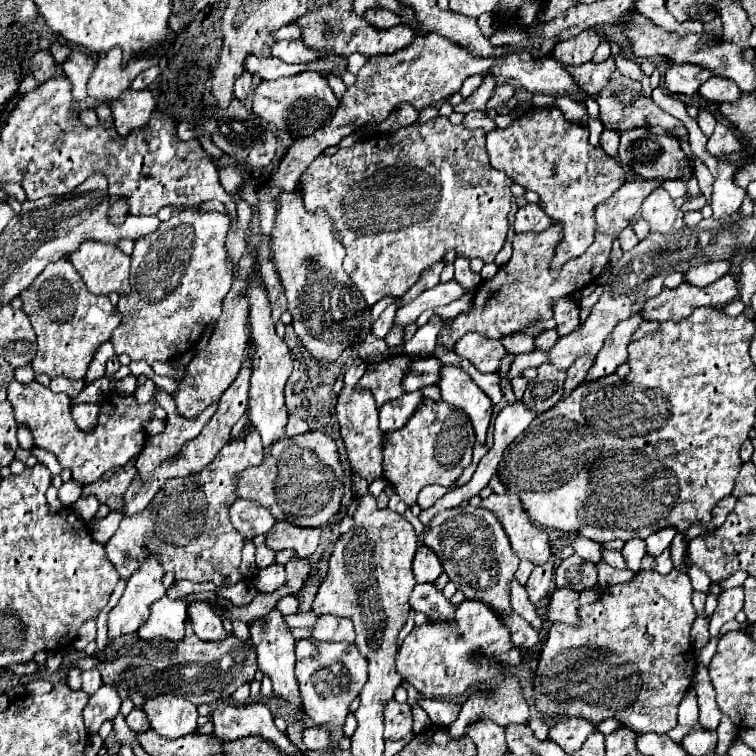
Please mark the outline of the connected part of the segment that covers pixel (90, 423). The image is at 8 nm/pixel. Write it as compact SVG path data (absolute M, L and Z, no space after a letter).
M72 404L70 406L70 414L82 430L92 430L96 426L98 410L100 410L98 404Z

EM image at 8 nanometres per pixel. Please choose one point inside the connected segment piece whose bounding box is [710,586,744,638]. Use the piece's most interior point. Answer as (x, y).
(730, 602)

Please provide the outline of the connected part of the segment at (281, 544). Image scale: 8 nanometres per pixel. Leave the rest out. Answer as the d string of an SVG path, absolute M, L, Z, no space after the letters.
M284 520L276 522L266 534L266 546L272 550L294 550L300 558L310 558L320 540L320 528L292 528Z

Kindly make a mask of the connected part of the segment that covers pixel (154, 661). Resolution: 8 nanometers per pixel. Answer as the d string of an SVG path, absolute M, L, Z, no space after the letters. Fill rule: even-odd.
M186 620L184 630L184 638L174 642L176 650L172 652L168 646L164 646L170 640L152 638L146 640L146 650L140 650L140 654L122 656L120 660L106 664L106 668L102 670L104 684L116 684L122 700L130 698L134 702L134 708L142 708L144 700L150 700L150 696L160 696L168 692L172 692L172 696L184 696L184 700L192 700L196 706L216 704L220 700L228 700L238 686L254 680L258 668L256 652L250 640L242 642L236 636L230 636L224 642L202 642L192 632L192 620ZM150 650L158 650L158 654L148 656L146 652Z

